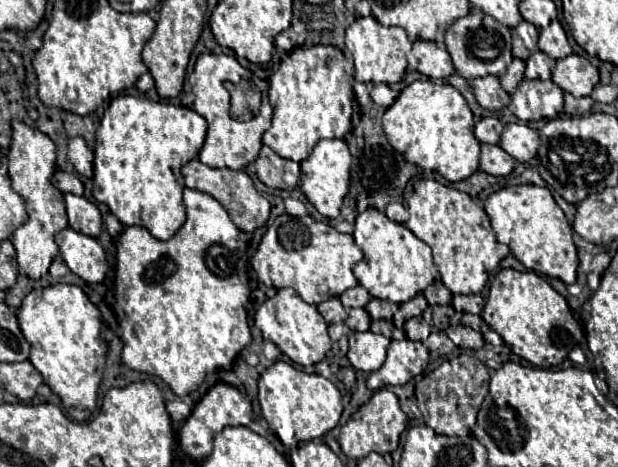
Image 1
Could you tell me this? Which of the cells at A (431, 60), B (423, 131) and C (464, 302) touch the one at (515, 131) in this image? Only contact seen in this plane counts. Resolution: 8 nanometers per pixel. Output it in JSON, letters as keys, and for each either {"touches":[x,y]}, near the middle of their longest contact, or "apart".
{"A":"apart","B":"apart","C":"apart"}

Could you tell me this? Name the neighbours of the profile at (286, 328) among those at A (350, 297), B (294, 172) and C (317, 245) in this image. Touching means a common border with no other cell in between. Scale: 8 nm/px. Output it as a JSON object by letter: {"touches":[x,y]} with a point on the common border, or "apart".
{"A":"apart","B":"apart","C":{"touches":[298,294]}}

